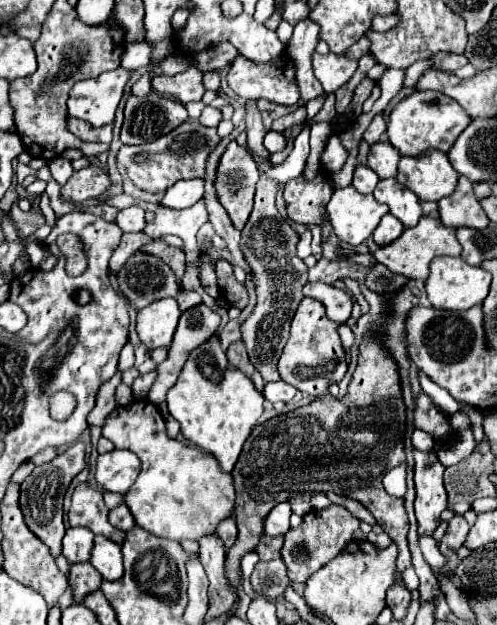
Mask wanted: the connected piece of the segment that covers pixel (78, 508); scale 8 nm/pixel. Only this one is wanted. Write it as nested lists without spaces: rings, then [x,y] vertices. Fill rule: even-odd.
[[[88,484],[76,486],[68,520],[70,526],[86,526],[94,534],[102,534],[118,544],[122,544],[126,538],[126,532],[108,522],[108,506],[102,500],[102,492],[92,490]]]

